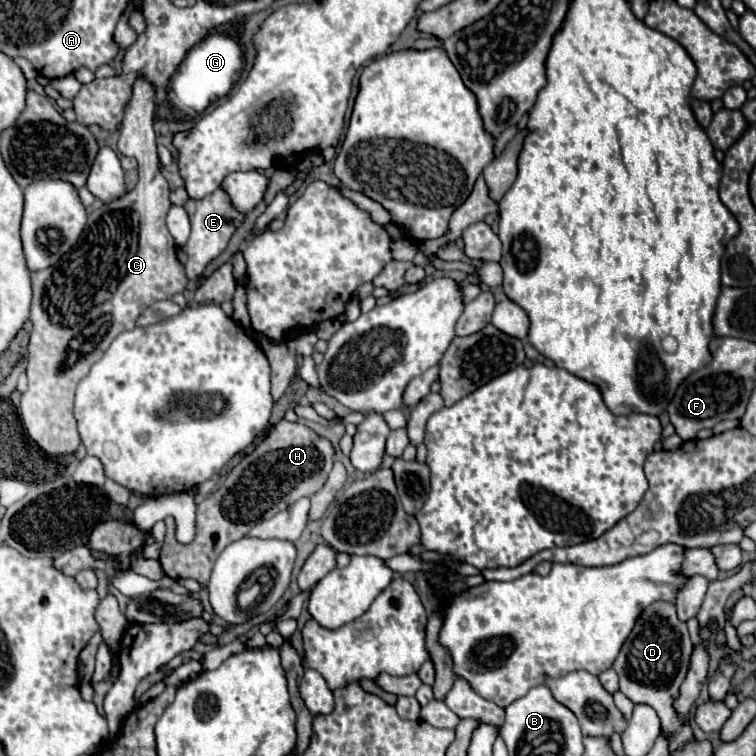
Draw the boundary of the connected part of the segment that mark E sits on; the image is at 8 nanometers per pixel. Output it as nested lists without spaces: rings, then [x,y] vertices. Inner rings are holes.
[[[218,188],[216,192],[204,196],[204,200],[192,200],[190,198],[184,204],[184,210],[188,212],[190,224],[192,224],[192,234],[190,234],[190,238],[188,238],[186,246],[184,246],[184,250],[188,254],[188,260],[186,260],[184,266],[186,266],[186,276],[190,280],[196,280],[196,278],[202,276],[208,262],[224,252],[224,248],[228,246],[228,240],[232,238],[236,228],[244,222],[244,214],[238,212],[232,206],[232,200],[228,200],[228,194],[222,188]]]

